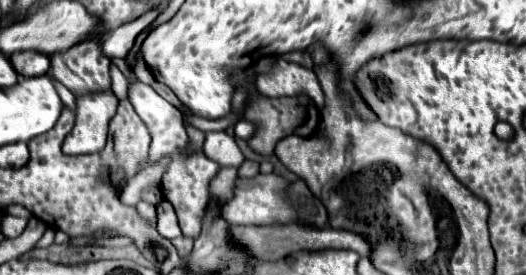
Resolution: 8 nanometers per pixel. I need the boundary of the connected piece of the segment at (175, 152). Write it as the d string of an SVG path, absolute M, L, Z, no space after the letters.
M134 82L128 88L128 100L134 106L136 114L142 118L142 122L148 126L148 130L152 130L152 144L150 144L150 152L146 162L140 164L140 170L146 170L148 166L154 166L156 162L160 162L162 158L170 158L170 162L166 164L166 170L162 174L160 180L160 188L162 194L170 200L180 200L182 202L182 212L186 212L186 216L190 218L188 228L202 228L202 220L204 214L208 210L208 204L212 202L212 192L210 192L210 184L216 176L216 172L222 170L222 166L214 160L210 160L202 148L192 148L190 146L190 138L186 134L186 128L182 126L182 112L172 106L170 102L166 102L162 96L158 96L150 86L142 84L142 82Z

